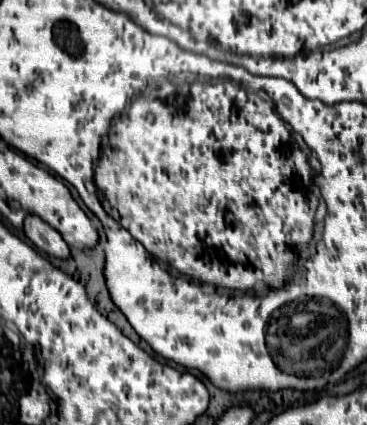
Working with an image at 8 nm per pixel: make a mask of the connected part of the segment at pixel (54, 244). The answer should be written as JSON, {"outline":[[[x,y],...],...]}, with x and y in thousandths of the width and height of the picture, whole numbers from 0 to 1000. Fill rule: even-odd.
{"outline":[[[76,511],[65,520],[65,548],[71,558],[125,600],[158,605],[158,609],[185,609],[191,605],[191,581],[174,572],[163,548],[153,548],[131,525],[120,525],[104,511]]]}

